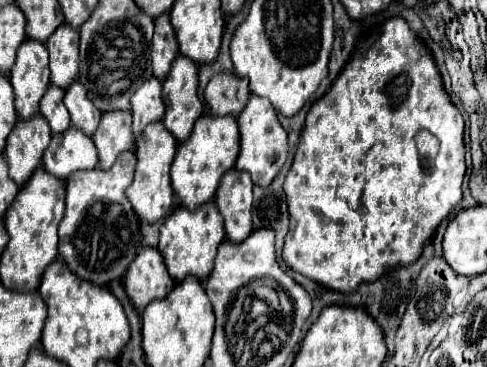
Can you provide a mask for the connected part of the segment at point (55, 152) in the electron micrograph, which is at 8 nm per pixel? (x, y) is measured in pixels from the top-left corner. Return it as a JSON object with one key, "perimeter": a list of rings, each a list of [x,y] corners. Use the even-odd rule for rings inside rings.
{"perimeter":[[[66,129],[54,135],[44,151],[44,169],[58,179],[66,179],[78,169],[94,169],[98,165],[98,155],[94,141],[80,129]]]}

